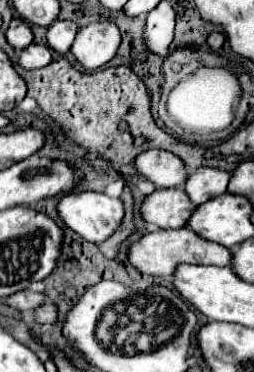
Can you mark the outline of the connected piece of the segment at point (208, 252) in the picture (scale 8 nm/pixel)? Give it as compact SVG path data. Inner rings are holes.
M166 229L166 231L154 231L144 235L138 243L132 245L130 249L130 263L140 269L146 275L154 275L154 277L166 277L172 275L174 269L182 263L194 263L194 265L230 265L230 249L222 247L222 245L214 245L210 241L202 241L202 237L198 237L192 229Z

